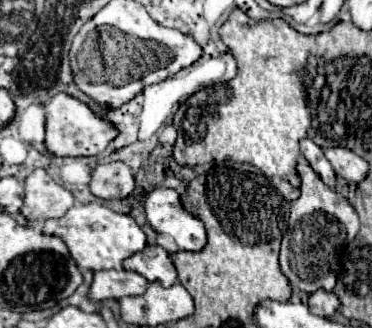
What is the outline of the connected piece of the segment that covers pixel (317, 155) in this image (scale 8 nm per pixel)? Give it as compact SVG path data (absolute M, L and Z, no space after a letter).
M302 139L302 141L300 141L300 151L302 151L302 155L308 159L310 167L322 177L322 181L334 189L334 187L336 187L334 169L332 169L332 165L330 165L330 161L324 157L324 151L322 151L312 139Z

